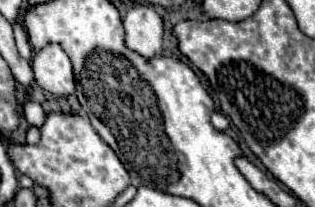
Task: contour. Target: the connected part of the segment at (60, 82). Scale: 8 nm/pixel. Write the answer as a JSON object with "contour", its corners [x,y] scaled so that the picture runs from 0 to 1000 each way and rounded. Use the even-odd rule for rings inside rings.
{"contour":[[[156,213],[130,232],[117,261],[105,261],[98,319],[111,348],[111,396],[137,435],[175,464],[232,454],[238,377],[232,377],[225,290],[187,213]]]}

